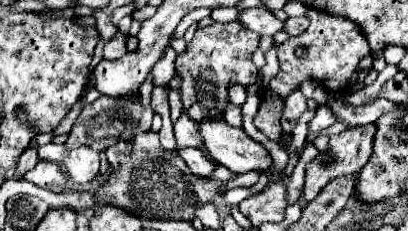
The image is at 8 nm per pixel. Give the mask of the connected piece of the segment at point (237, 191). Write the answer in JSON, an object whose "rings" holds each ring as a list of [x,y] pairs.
{"rings":[[[270,173],[261,174],[257,183],[249,188],[235,188],[227,191],[223,197],[229,205],[239,205],[244,199],[262,191],[268,185]]]}

